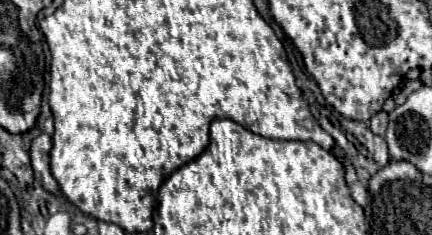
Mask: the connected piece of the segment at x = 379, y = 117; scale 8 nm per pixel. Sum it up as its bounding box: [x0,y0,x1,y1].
[369,111,388,137]

